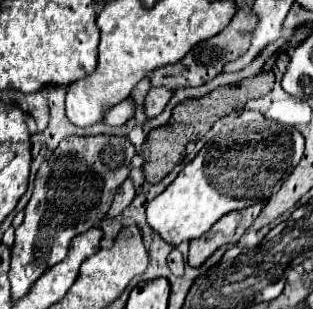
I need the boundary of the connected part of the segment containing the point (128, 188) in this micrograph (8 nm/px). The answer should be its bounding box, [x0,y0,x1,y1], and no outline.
[107,178,135,218]

